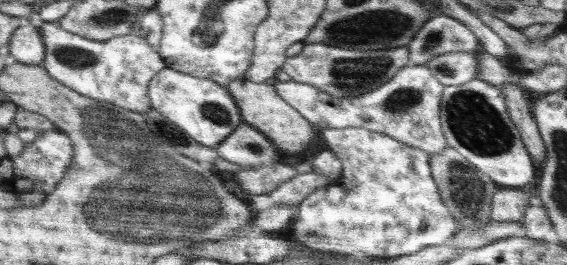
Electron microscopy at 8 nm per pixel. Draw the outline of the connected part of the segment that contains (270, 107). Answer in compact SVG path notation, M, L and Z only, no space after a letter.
M246 78L231 80L226 89L234 98L244 123L253 126L278 150L286 154L298 154L306 149L310 140L314 138L314 125L308 122L294 107L282 100L274 86L266 83L255 83Z

